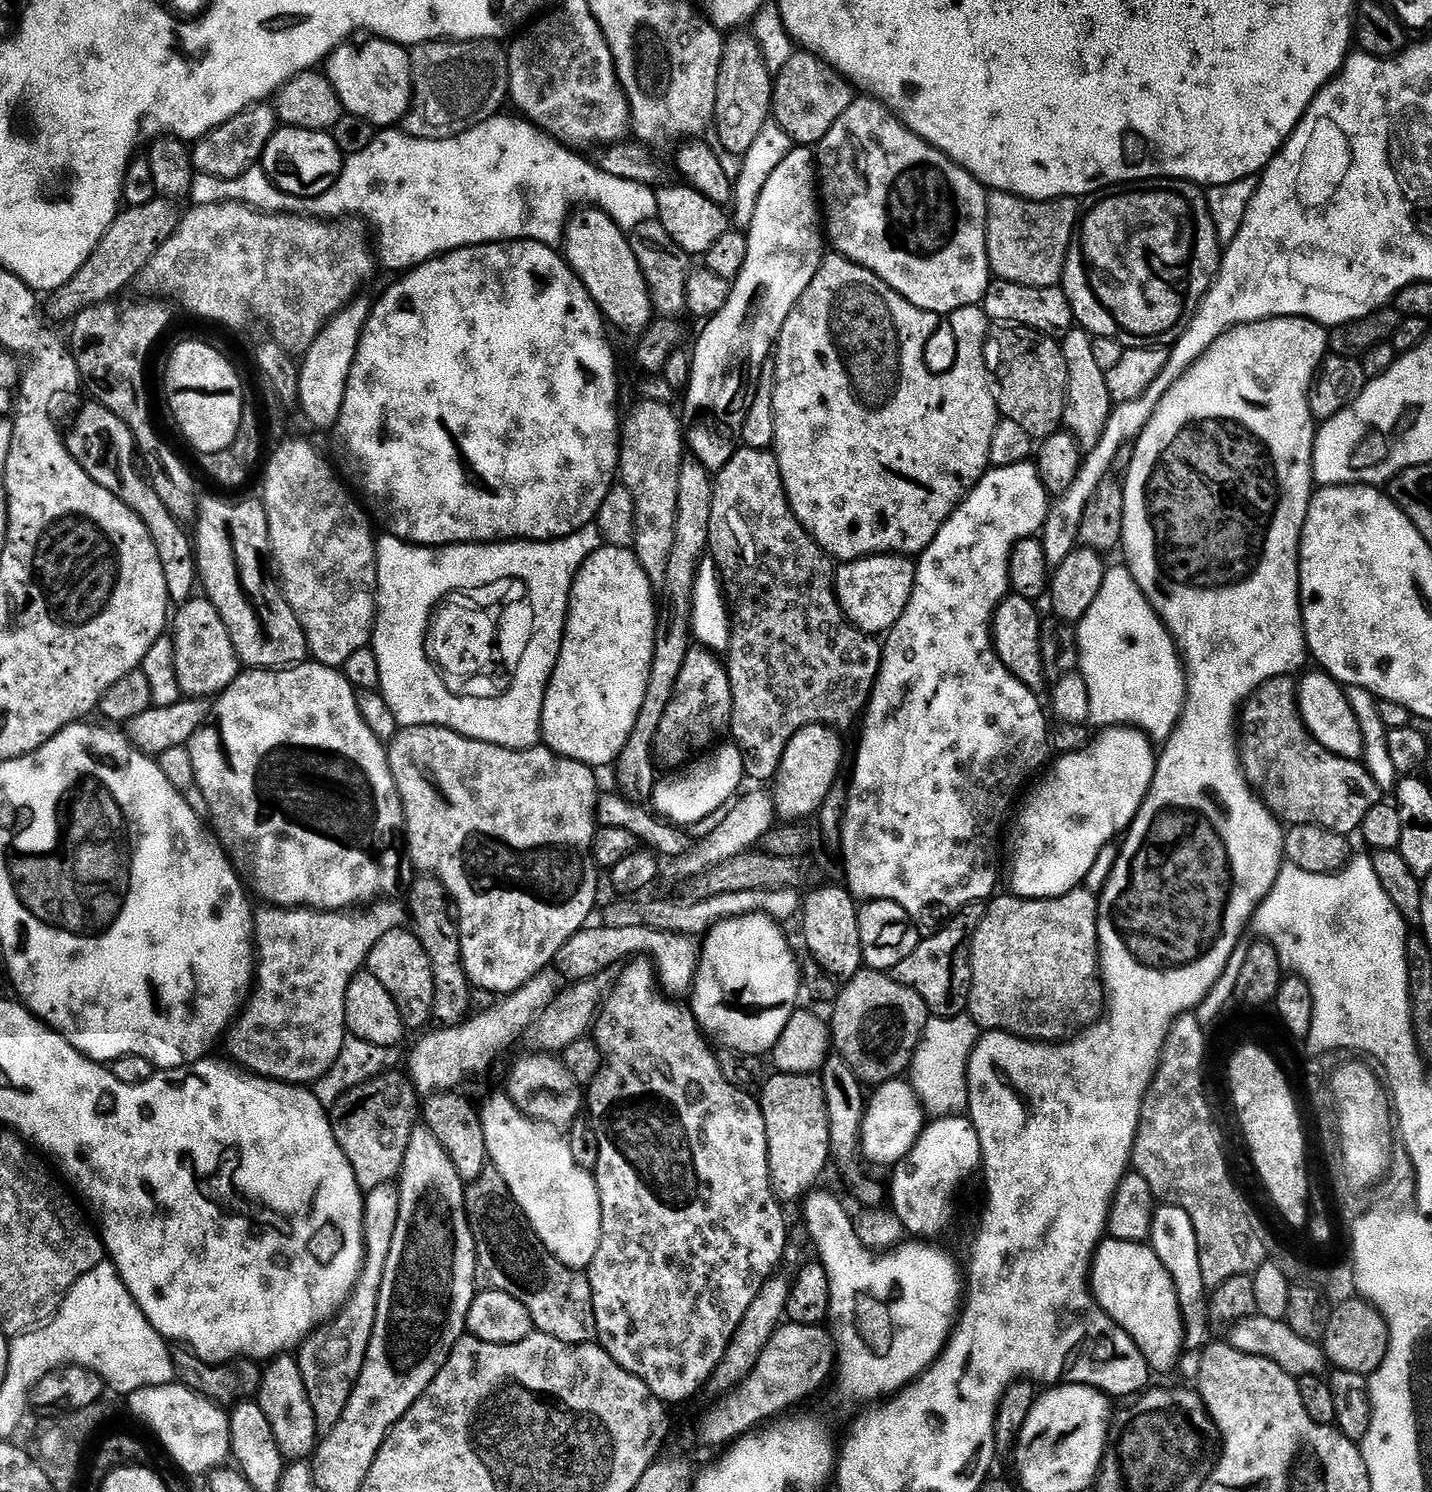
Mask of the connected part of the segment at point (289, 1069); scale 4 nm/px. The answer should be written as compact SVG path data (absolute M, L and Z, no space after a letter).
M392 898L381 899L367 910L343 912L275 906L264 906L261 912L259 909L254 916L254 952L258 957L254 987L240 1015L226 1033L228 1052L233 1056L231 1059L243 1071L254 1076L281 1080L283 1084L315 1085L316 1081L322 1079L334 1066L349 1035L346 1022L346 990L350 982L357 972L367 965L374 942L378 942L382 934L390 934L390 930L403 928L405 924L405 905L395 904Z

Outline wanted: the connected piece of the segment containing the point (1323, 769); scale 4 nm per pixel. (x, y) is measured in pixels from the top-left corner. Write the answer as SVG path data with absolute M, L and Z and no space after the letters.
M1292 676L1270 678L1244 701L1238 713L1238 747L1244 776L1277 820L1288 826L1317 824L1345 834L1359 829L1364 812L1336 812L1335 806L1328 804L1328 796L1334 795L1336 788L1344 796L1358 795L1361 765L1334 756L1312 737L1300 713L1298 684Z

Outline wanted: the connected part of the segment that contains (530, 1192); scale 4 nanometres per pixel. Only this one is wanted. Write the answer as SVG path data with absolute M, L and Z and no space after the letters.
M506 1094L492 1096L479 1109L491 1167L524 1213L529 1228L560 1264L587 1269L600 1249L602 1212L596 1178L576 1161L572 1148L550 1124L530 1119Z

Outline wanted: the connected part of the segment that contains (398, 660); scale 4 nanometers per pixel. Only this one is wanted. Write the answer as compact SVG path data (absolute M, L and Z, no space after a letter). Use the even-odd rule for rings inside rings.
M590 523L584 528L580 528L574 534L563 536L560 540L549 540L547 542L533 542L522 540L519 542L489 542L486 544L449 544L442 548L425 548L419 544L407 544L404 540L399 540L397 536L387 534L381 535L376 541L376 626L372 630L370 647L373 654L378 658L378 674L380 675L379 692L390 702L390 710L394 710L394 718L400 728L413 728L414 726L438 726L439 728L452 728L458 734L466 738L474 738L482 742L497 744L503 748L534 748L541 743L540 719L542 718L542 706L544 705L544 695L548 689L548 679L552 677L552 671L556 665L556 659L562 646L564 637L564 622L568 610L568 595L572 592L572 583L576 580L576 572L586 562L590 554L594 554L602 547L600 531L596 529L595 523ZM518 604L530 604L532 613L544 624L536 622L530 623L530 634L537 641L544 640L544 660L532 660L532 658L522 658L522 666L518 674L494 674L492 680L486 680L480 674L488 674L482 658L482 641L480 636L496 636L497 625L490 621L476 620L476 616L502 617L502 610L512 611L512 606Z

